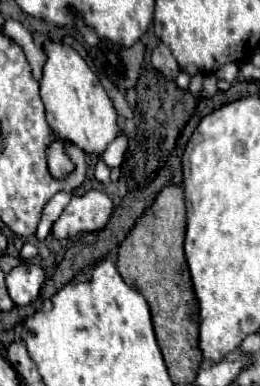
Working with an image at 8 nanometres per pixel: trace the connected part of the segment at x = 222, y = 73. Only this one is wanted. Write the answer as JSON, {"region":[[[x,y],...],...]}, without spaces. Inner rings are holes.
{"region":[[[229,63],[222,66],[215,72],[215,76],[218,80],[227,80],[232,83],[238,75],[239,68],[235,63]]]}

